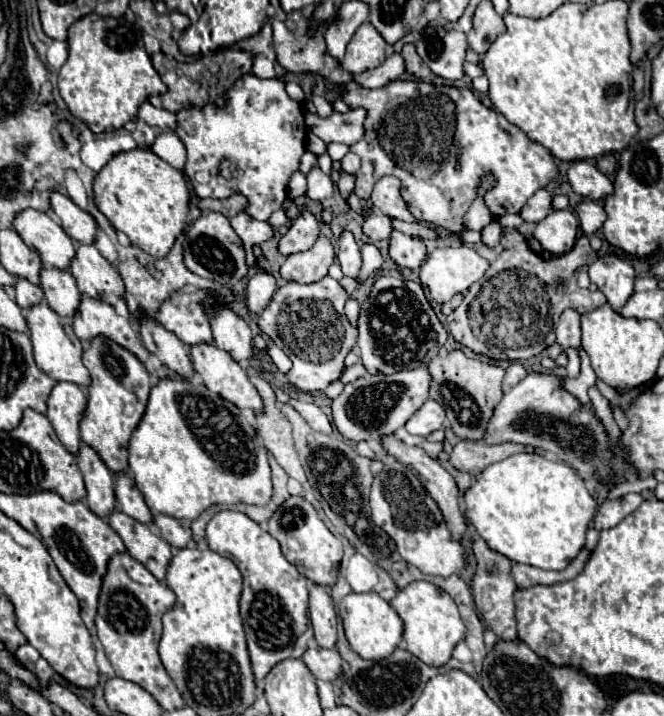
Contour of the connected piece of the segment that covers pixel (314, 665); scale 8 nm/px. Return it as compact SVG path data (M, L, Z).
M309 645L303 653L303 661L309 667L309 671L323 681L333 681L341 671L341 655L337 649L323 649L319 645Z

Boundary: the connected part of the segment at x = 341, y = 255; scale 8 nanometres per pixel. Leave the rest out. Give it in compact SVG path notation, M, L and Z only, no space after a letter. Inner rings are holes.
M343 231L339 237L339 251L337 251L337 261L345 273L345 277L357 279L359 269L361 269L361 251L349 231Z

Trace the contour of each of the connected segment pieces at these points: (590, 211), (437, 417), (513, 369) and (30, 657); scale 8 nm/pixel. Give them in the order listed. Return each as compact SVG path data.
M587 198L577 205L577 215L580 227L586 235L595 233L607 219L603 205Z
M429 399L421 405L421 409L405 423L405 429L411 433L411 435L421 435L421 437L427 437L429 433L441 429L445 423L445 409Z
M513 363L507 367L507 373L505 373L505 387L515 387L523 377L527 375L527 371L519 365L519 363Z
M25 643L25 645L21 645L21 647L17 649L15 657L17 657L17 659L23 663L23 665L33 667L33 663L39 659L39 651L37 651L35 647L31 647L29 643Z

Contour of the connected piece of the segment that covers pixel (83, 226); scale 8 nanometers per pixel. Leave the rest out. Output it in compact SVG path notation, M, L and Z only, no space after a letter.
M51 191L51 209L61 219L63 231L73 237L77 243L93 243L95 241L95 219L79 209L67 195L59 191Z

